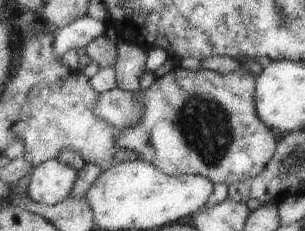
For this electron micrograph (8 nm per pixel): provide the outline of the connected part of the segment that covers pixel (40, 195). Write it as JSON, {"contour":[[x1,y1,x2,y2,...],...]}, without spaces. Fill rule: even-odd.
{"contour":[[52,158,31,171,28,195,39,204,54,205,71,195,79,171,58,158]]}

